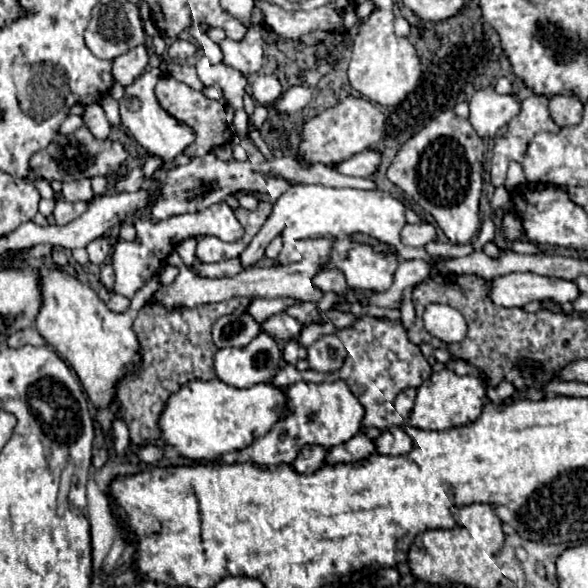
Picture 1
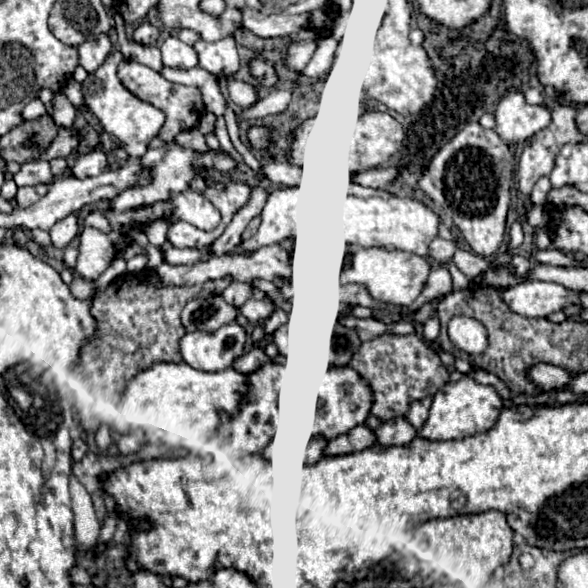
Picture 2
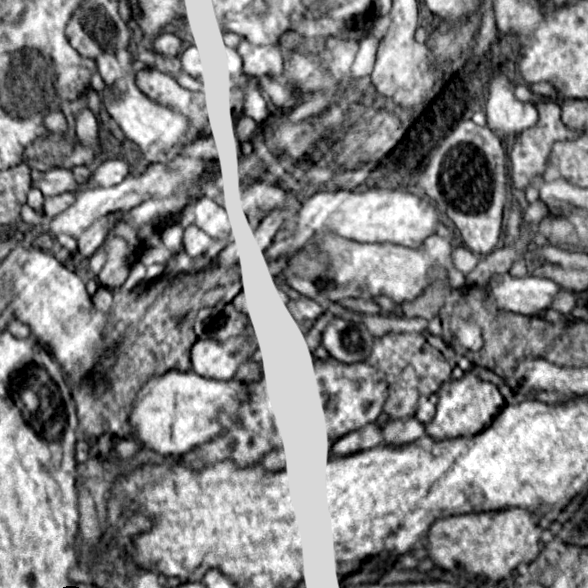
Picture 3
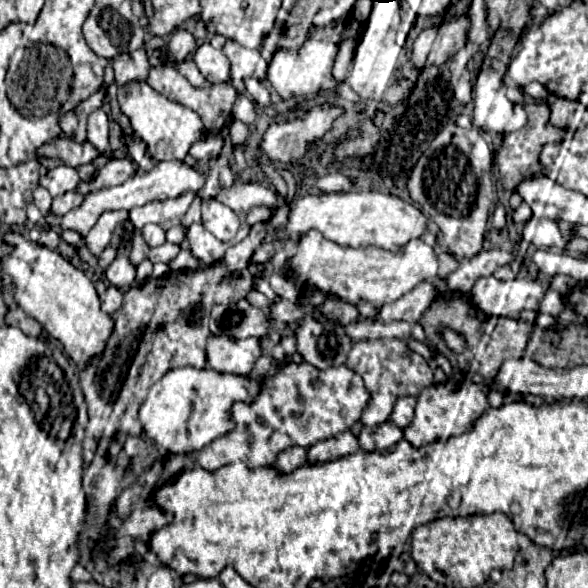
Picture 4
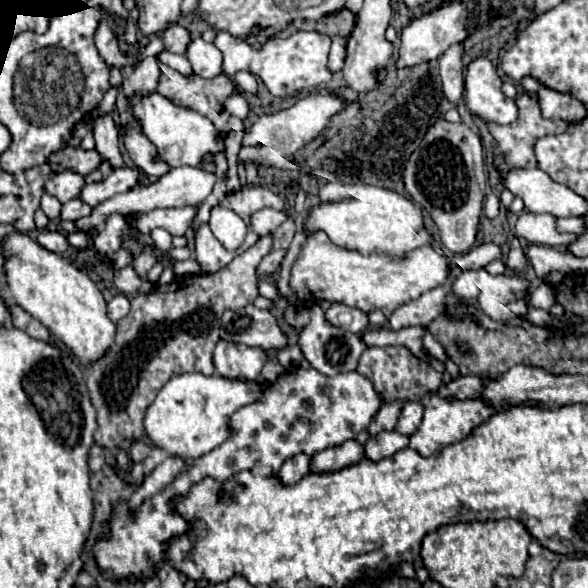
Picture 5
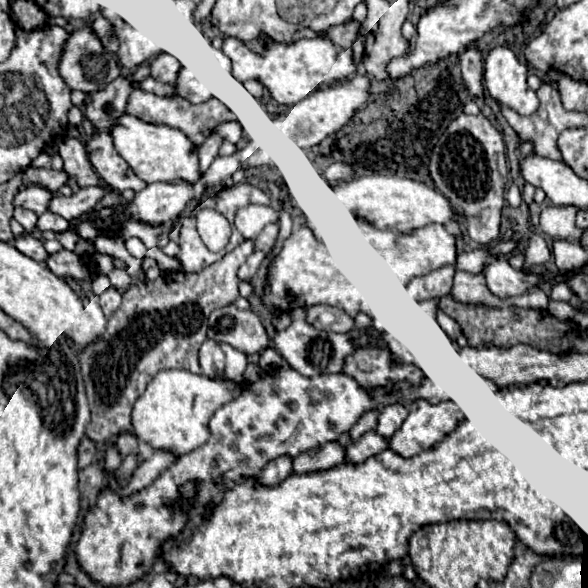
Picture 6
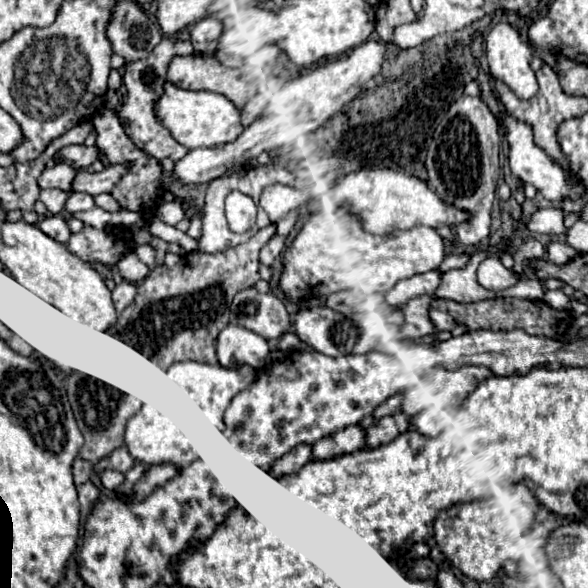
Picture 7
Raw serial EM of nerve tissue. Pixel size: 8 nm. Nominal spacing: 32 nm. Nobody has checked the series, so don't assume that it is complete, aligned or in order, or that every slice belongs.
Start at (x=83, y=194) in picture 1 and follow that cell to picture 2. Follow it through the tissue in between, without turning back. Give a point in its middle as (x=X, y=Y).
(x=39, y=172)

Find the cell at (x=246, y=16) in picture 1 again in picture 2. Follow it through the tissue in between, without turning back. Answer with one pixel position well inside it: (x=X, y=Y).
(x=214, y=5)

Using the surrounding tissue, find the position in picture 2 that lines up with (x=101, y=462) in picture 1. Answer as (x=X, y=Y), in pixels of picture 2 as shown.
(x=81, y=452)

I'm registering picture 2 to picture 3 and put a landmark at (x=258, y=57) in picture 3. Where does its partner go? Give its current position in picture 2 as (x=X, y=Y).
(x=213, y=53)

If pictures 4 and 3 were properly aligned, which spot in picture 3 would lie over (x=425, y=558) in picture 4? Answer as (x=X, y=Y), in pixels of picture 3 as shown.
(x=446, y=554)

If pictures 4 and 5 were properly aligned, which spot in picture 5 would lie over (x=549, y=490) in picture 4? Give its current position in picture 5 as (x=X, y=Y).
(x=557, y=496)

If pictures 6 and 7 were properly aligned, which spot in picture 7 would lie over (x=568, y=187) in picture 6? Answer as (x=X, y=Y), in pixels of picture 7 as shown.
(x=559, y=183)

